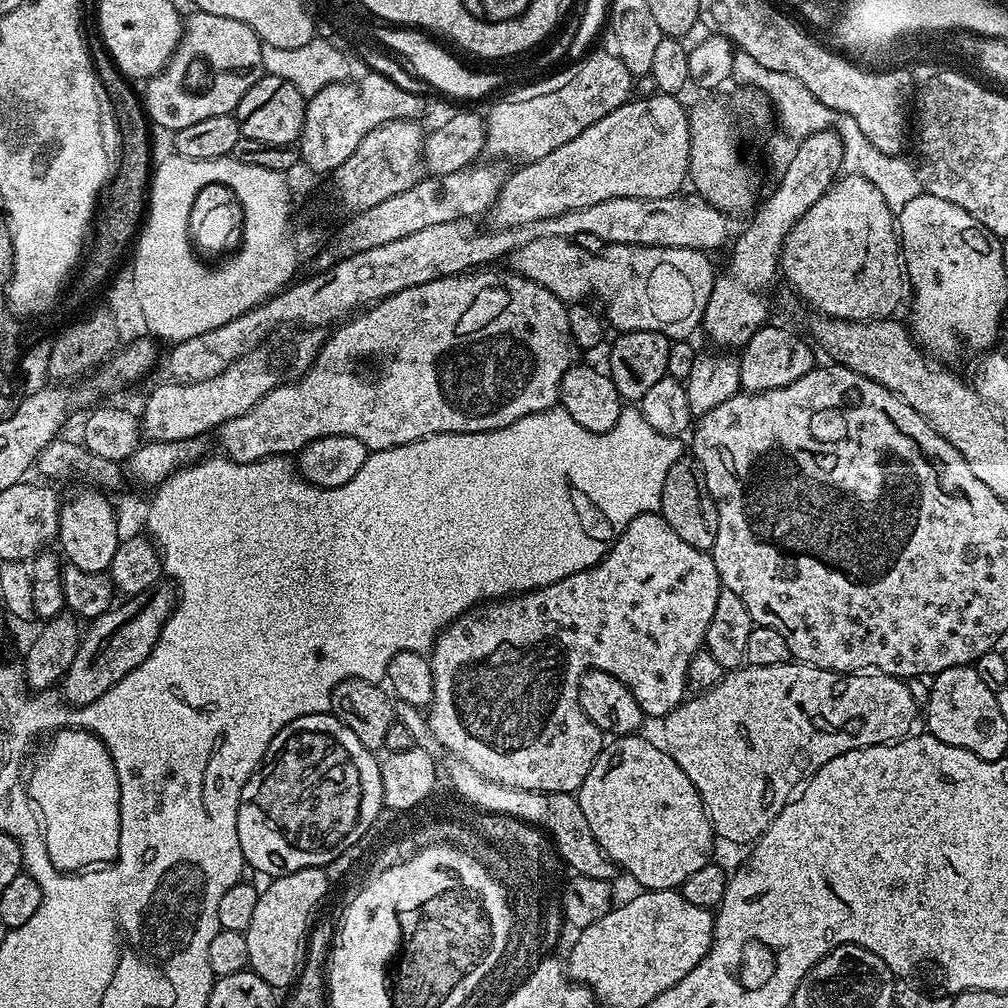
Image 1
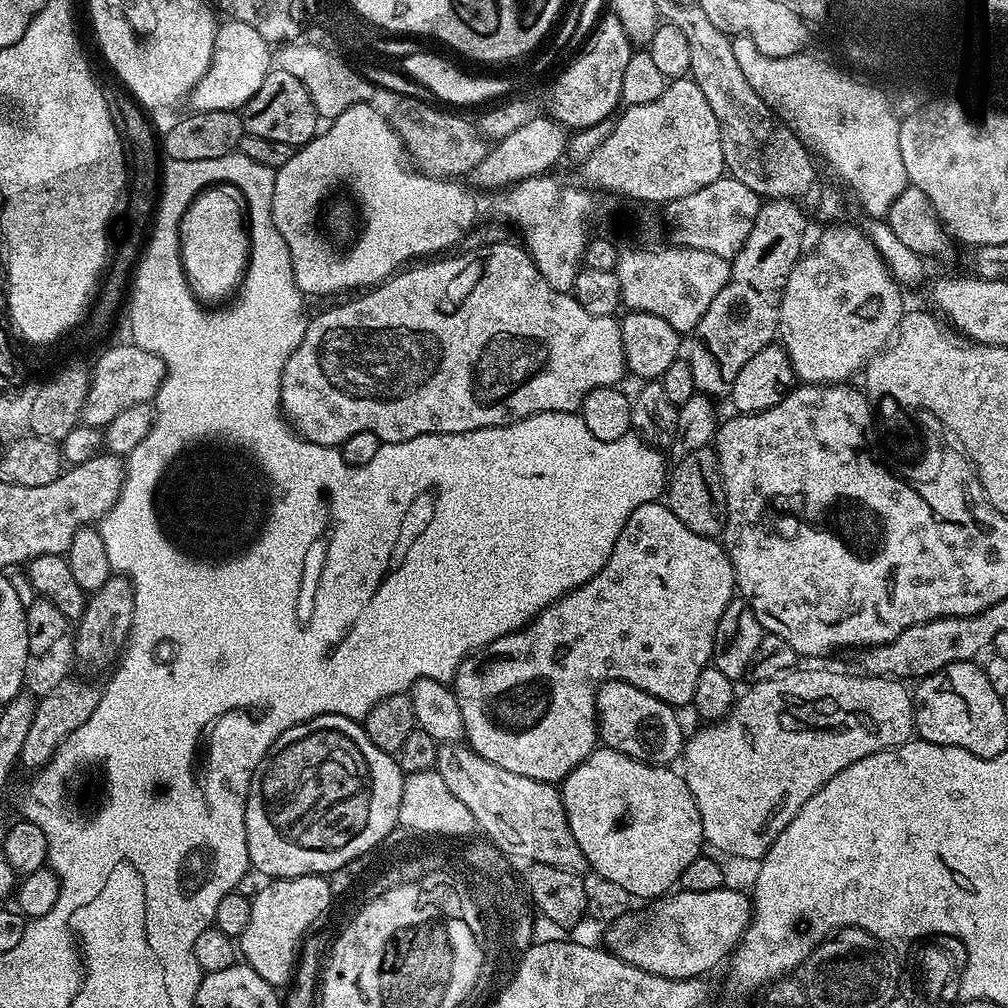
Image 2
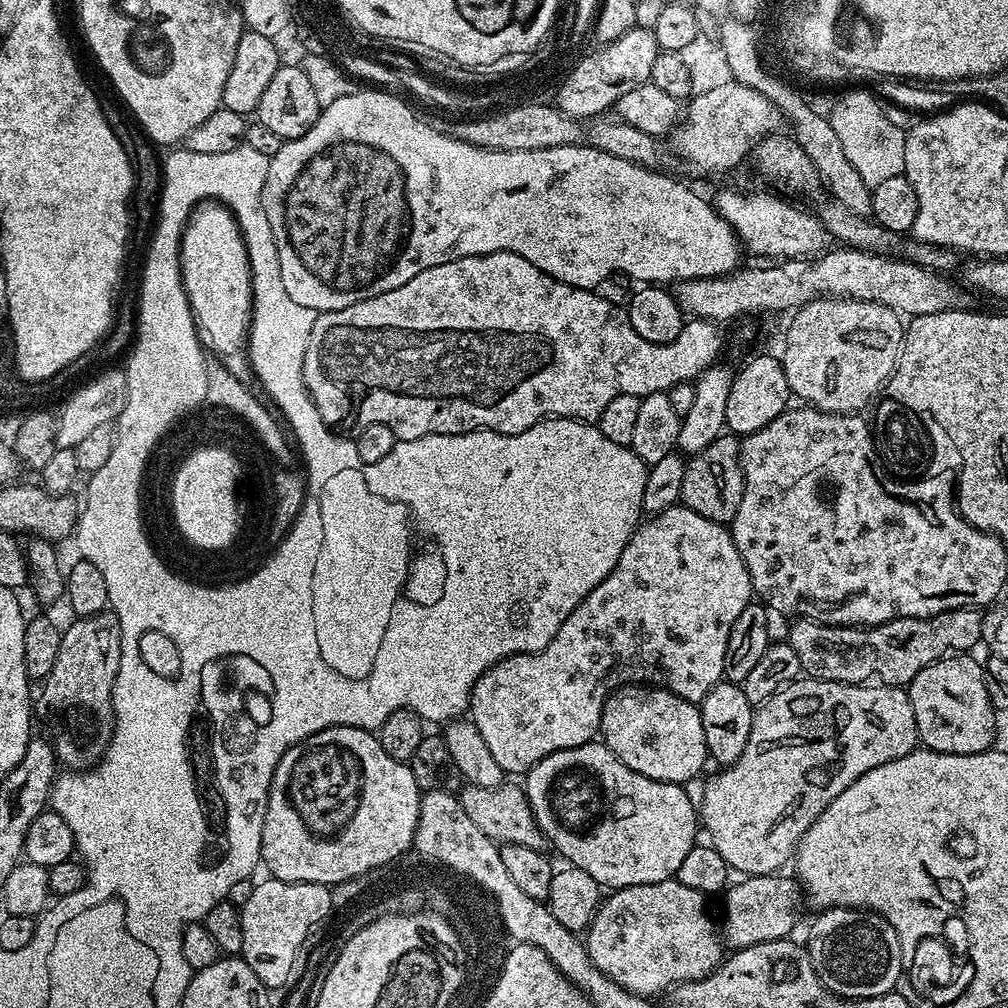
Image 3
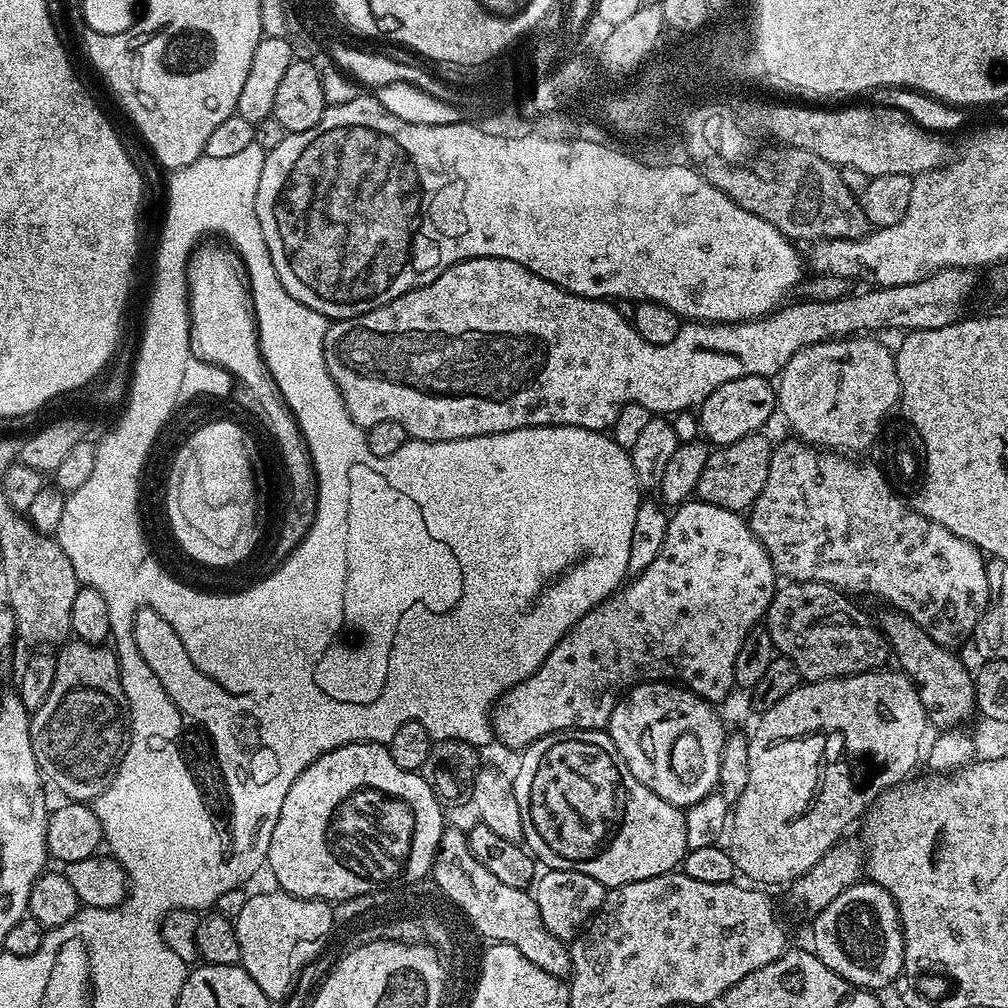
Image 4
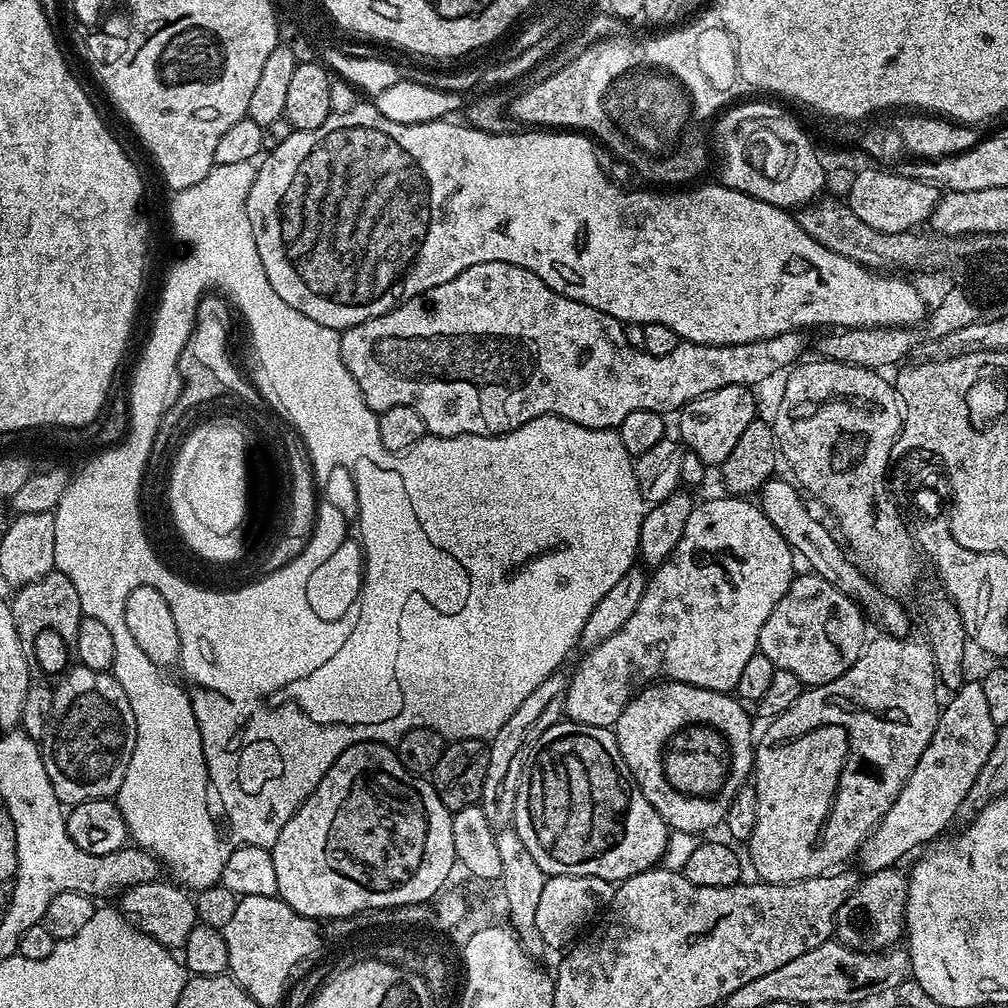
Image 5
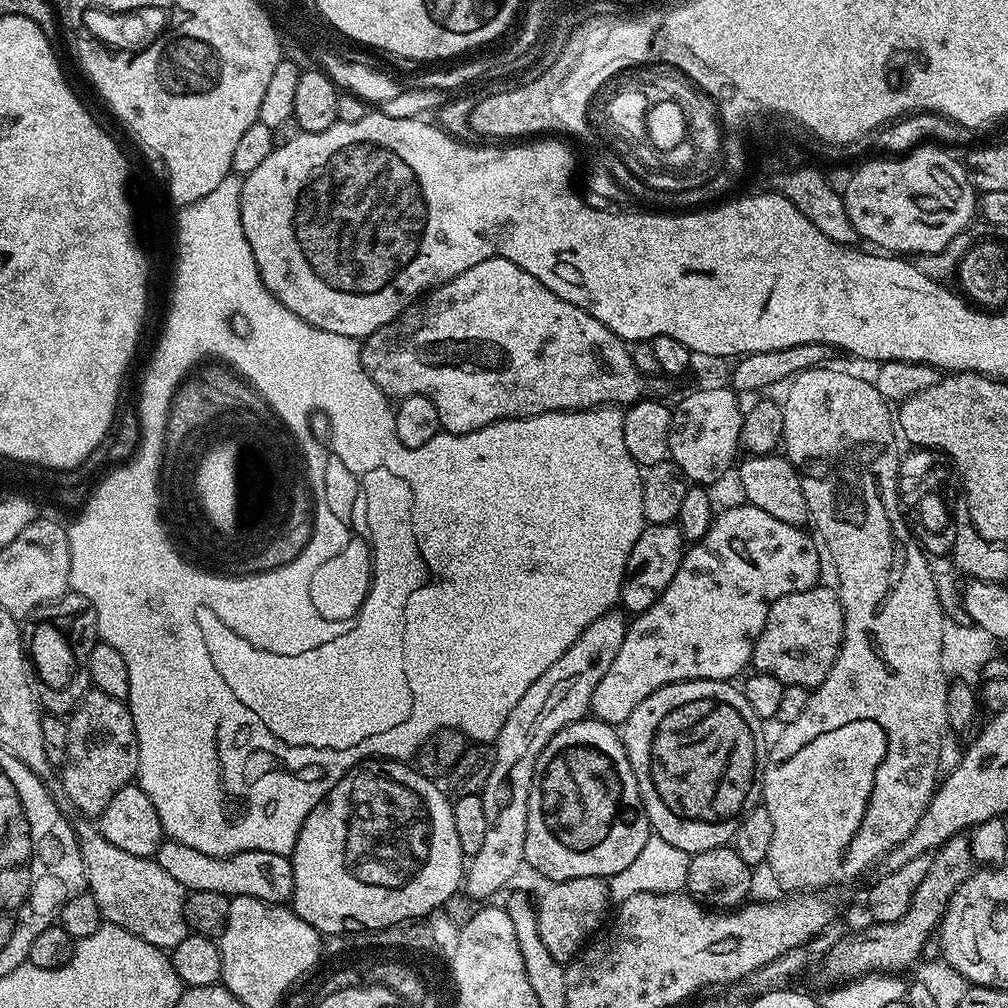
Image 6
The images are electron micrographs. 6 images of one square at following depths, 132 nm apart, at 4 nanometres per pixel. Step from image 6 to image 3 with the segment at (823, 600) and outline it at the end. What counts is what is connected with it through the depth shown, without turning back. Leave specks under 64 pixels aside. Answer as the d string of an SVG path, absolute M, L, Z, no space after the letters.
M955 608L954 610L946 610L942 614L937 616L923 616L922 618L906 618L905 616L899 616L897 620L891 620L885 624L874 624L871 626L861 626L859 628L844 628L840 624L818 624L810 620L803 618L797 619L796 624L789 630L788 636L786 636L786 643L792 647L794 654L798 654L798 662L801 669L811 679L814 680L831 680L837 685L841 684L867 684L869 686L907 686L913 678L918 675L922 670L926 670L926 666L930 666L934 662L939 660L945 660L947 656L958 656L961 654L968 654L973 651L972 647L975 644L981 643L982 637L980 634L980 622L982 616L975 608Z

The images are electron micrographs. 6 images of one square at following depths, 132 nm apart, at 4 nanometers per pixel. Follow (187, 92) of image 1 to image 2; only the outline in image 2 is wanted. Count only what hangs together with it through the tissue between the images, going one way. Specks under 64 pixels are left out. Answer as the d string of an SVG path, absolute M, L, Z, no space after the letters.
M231 18L224 21L216 30L210 66L192 91L191 111L230 110L235 112L243 109L244 104L250 102L254 94L258 94L258 86L266 82L268 73L273 71L274 52L270 43L244 21Z

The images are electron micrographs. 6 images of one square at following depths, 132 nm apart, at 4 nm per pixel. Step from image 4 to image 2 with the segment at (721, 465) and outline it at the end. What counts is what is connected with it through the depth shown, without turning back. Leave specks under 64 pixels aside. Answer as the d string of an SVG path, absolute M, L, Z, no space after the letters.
M715 447L693 450L691 454L686 454L686 458L675 461L674 467L676 469L673 472L671 469L666 480L666 503L674 518L678 518L682 526L694 530L694 534L713 538L723 537L728 511Z

